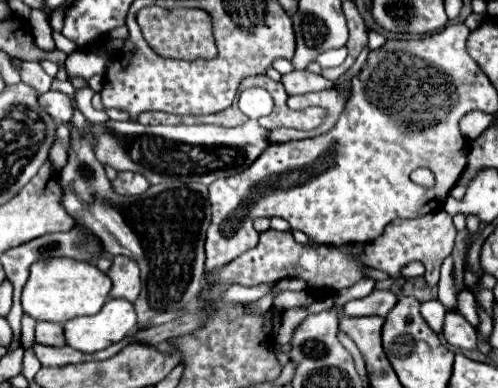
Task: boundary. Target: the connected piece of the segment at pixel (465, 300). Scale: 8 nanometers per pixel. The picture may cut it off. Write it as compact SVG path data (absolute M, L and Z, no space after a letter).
M462 290L458 294L458 306L456 306L456 310L462 312L472 326L478 326L478 316L476 316L476 308L474 308L474 294L470 290Z

